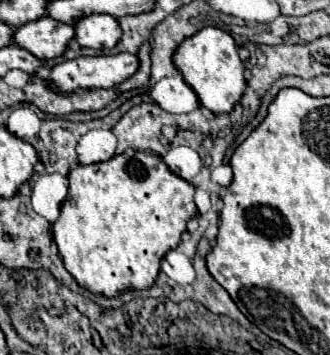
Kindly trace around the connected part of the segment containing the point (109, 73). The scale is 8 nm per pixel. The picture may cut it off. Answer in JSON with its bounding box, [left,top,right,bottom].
[45,54,139,96]

